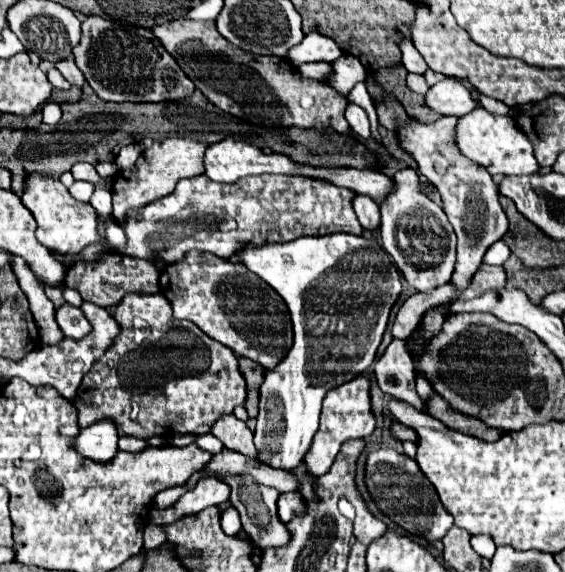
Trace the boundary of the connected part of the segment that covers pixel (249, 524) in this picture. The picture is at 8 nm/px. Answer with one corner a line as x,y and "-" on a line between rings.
226,476
222,480
226,484
230,484
230,488
232,488
230,502
238,510
240,520
242,520
242,528
244,528
244,532
248,534
248,538
252,542
256,542
262,550
266,550
266,548
282,548
292,540
290,530
278,518
278,506
276,504
278,504
280,492
276,488
262,486
262,484
254,482
254,480
250,480
250,476
242,476
242,480
234,480
232,476

